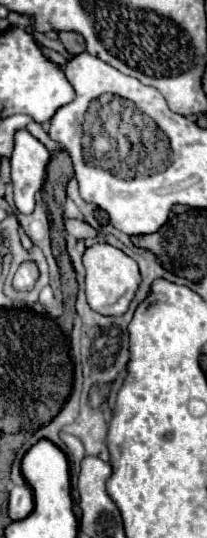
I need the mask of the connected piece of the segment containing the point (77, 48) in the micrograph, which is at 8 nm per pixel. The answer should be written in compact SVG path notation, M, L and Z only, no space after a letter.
M60 32L58 36L70 54L82 54L84 52L84 38L78 32Z

